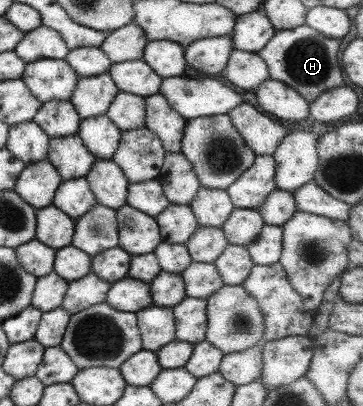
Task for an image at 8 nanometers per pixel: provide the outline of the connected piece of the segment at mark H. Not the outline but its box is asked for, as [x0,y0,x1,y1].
[256,26,346,103]

